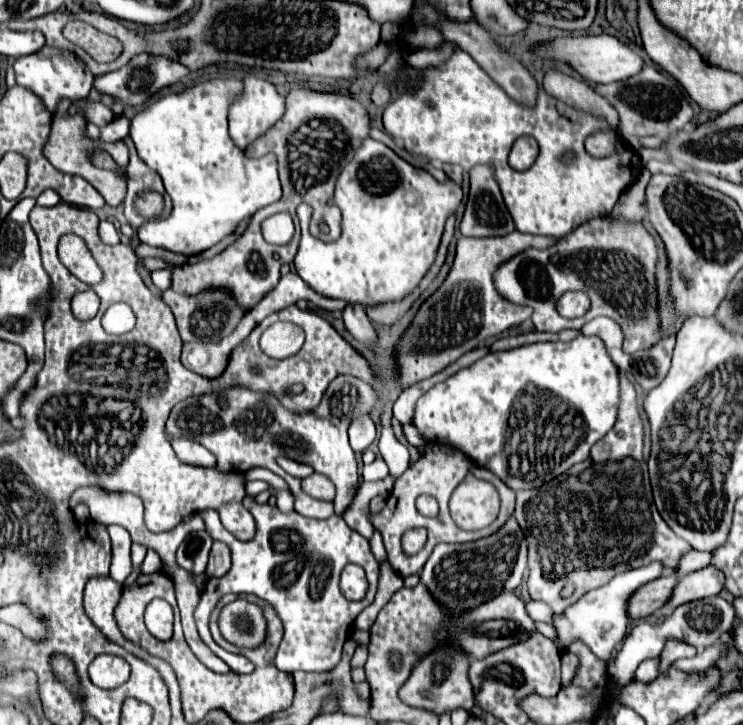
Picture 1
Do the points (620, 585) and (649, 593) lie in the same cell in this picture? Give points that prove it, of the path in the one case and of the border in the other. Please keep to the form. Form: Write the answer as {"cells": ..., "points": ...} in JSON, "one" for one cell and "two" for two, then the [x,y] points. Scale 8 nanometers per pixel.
{"cells":"two","points":[[628,616],[626,603],[629,603],[629,597],[633,595],[633,592],[636,592],[637,588],[640,588],[643,584],[656,580],[665,571]]}

